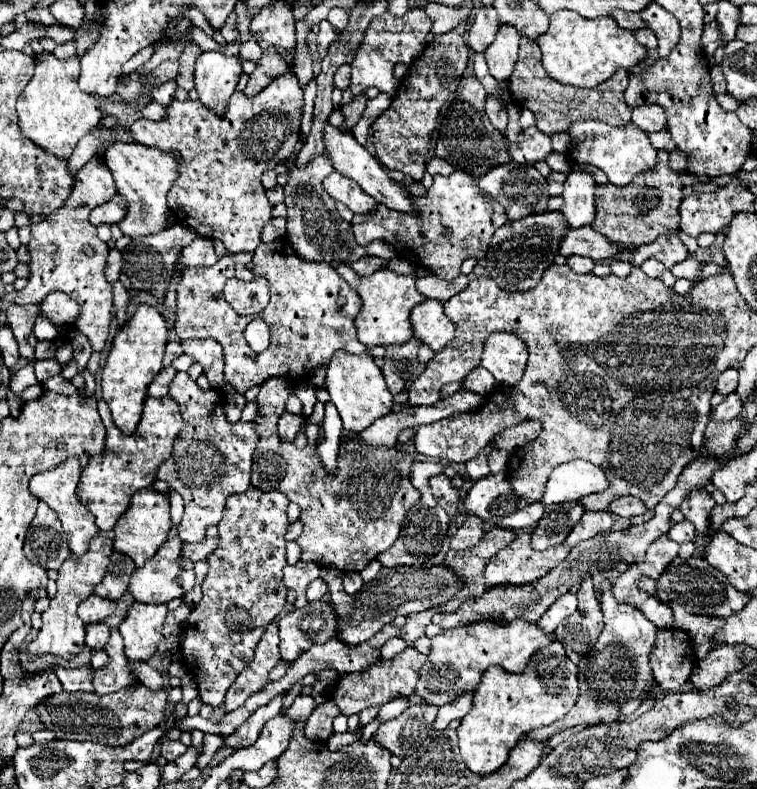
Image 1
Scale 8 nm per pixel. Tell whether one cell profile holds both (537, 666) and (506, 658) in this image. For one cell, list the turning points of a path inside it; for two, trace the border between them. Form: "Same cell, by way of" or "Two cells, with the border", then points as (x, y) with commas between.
Two cells, with the border (489, 668), (491, 666), (498, 666), (507, 671), (507, 674), (522, 673), (530, 657), (533, 657), (539, 648), (542, 648)

